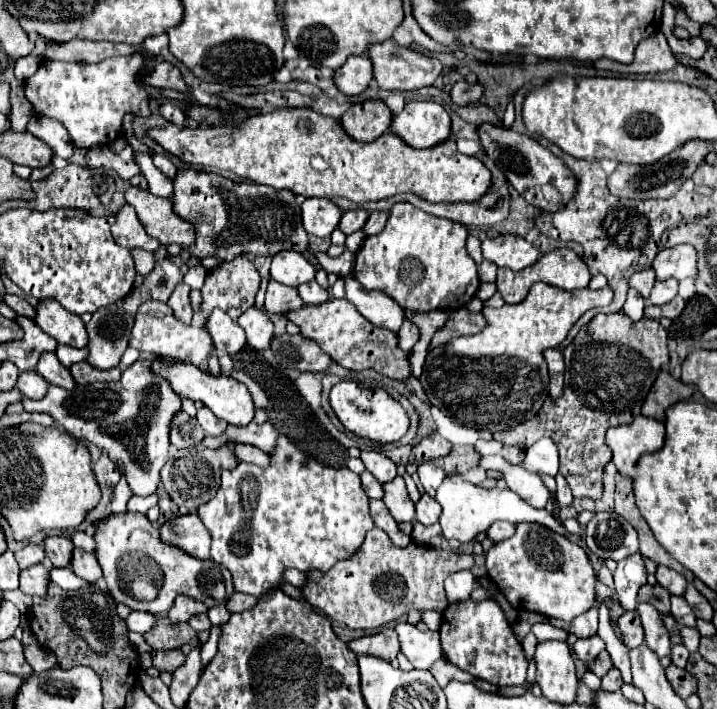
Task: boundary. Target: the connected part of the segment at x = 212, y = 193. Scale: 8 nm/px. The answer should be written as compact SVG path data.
M179 170L175 176L173 208L175 214L195 226L195 242L187 248L191 256L213 256L231 260L237 254L273 256L281 250L307 250L307 232L301 224L301 208L291 190L275 190L269 186L233 182L205 170Z

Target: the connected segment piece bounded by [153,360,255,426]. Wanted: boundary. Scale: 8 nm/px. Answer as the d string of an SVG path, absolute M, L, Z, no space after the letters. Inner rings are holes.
M155 360L153 362L153 372L167 378L171 382L171 388L185 396L185 398L191 398L191 400L199 400L203 402L207 408L213 410L213 414L233 426L247 426L251 420L253 420L253 414L255 414L255 406L253 406L253 400L251 400L251 394L249 390L245 388L245 384L229 378L229 376L211 376L209 372L205 370L199 370L197 366L193 364L165 364L163 360Z

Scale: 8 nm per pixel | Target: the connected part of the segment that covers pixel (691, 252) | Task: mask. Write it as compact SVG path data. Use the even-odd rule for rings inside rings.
M677 244L661 250L653 260L657 280L675 278L677 282L697 276L697 252L691 244Z

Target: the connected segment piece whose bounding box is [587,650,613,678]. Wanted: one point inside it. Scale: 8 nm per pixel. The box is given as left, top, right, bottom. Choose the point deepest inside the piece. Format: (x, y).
(602, 665)

